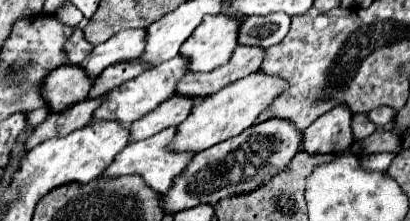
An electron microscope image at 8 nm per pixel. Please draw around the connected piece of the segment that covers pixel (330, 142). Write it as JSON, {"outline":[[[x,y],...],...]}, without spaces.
{"outline":[[[335,107],[327,115],[319,117],[311,127],[303,131],[301,151],[309,155],[331,153],[333,149],[347,149],[353,145],[351,135],[351,111],[347,107]]]}

